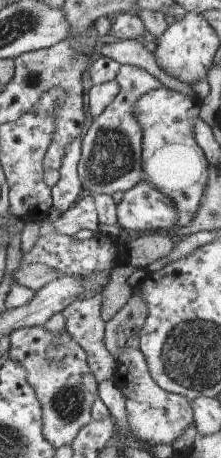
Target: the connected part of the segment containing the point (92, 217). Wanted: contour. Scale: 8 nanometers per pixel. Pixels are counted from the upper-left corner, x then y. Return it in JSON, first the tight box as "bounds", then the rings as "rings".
{"bounds":[44,194,98,235],"rings":[[[92,194],[81,198],[67,212],[62,213],[56,222],[45,222],[44,231],[52,231],[64,235],[75,235],[81,229],[97,232],[98,212]]]}

